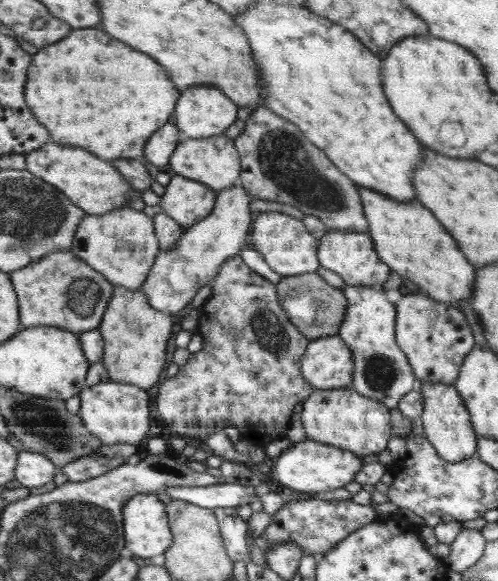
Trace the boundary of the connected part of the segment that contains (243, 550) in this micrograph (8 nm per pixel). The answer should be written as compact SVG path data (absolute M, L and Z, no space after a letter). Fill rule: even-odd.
M217 507L214 509L221 526L228 555L239 561L248 559L246 521L237 515L235 507Z

